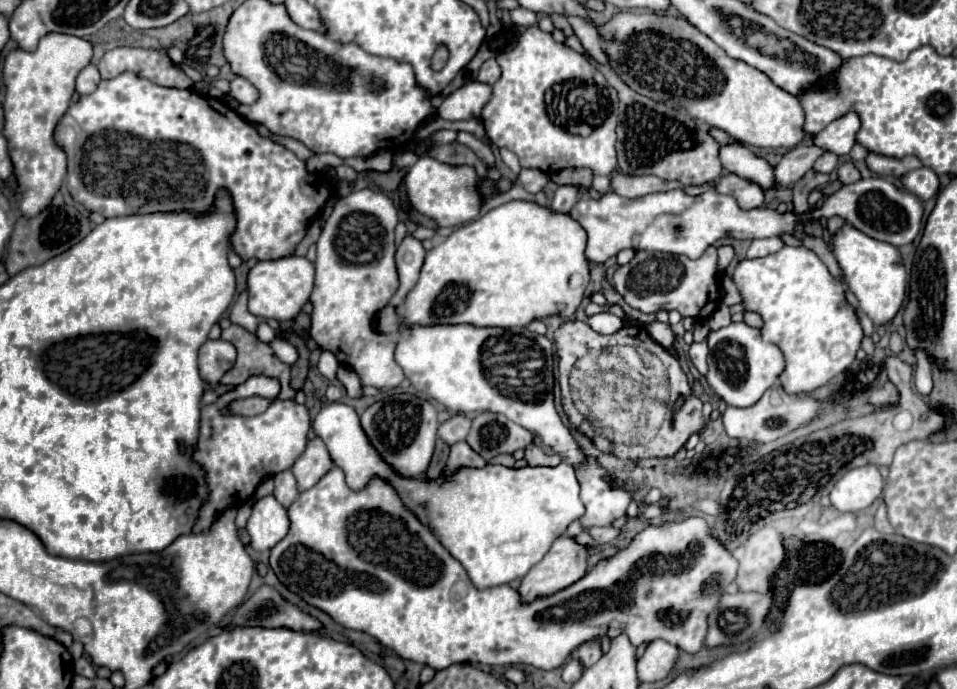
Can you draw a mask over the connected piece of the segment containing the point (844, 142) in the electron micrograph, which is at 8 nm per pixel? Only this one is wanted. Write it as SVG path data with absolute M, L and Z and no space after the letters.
M846 114L844 118L828 124L818 136L814 136L814 144L826 152L834 152L836 156L846 156L854 146L858 128L860 120L856 118L856 114Z

